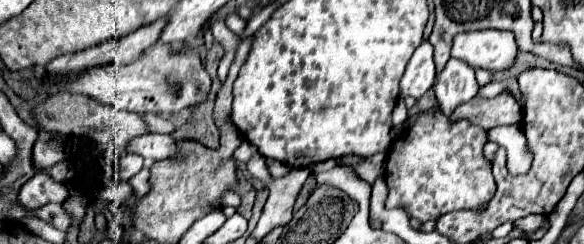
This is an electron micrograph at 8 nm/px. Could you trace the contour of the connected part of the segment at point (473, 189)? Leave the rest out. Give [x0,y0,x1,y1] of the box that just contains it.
[385,114,495,222]

